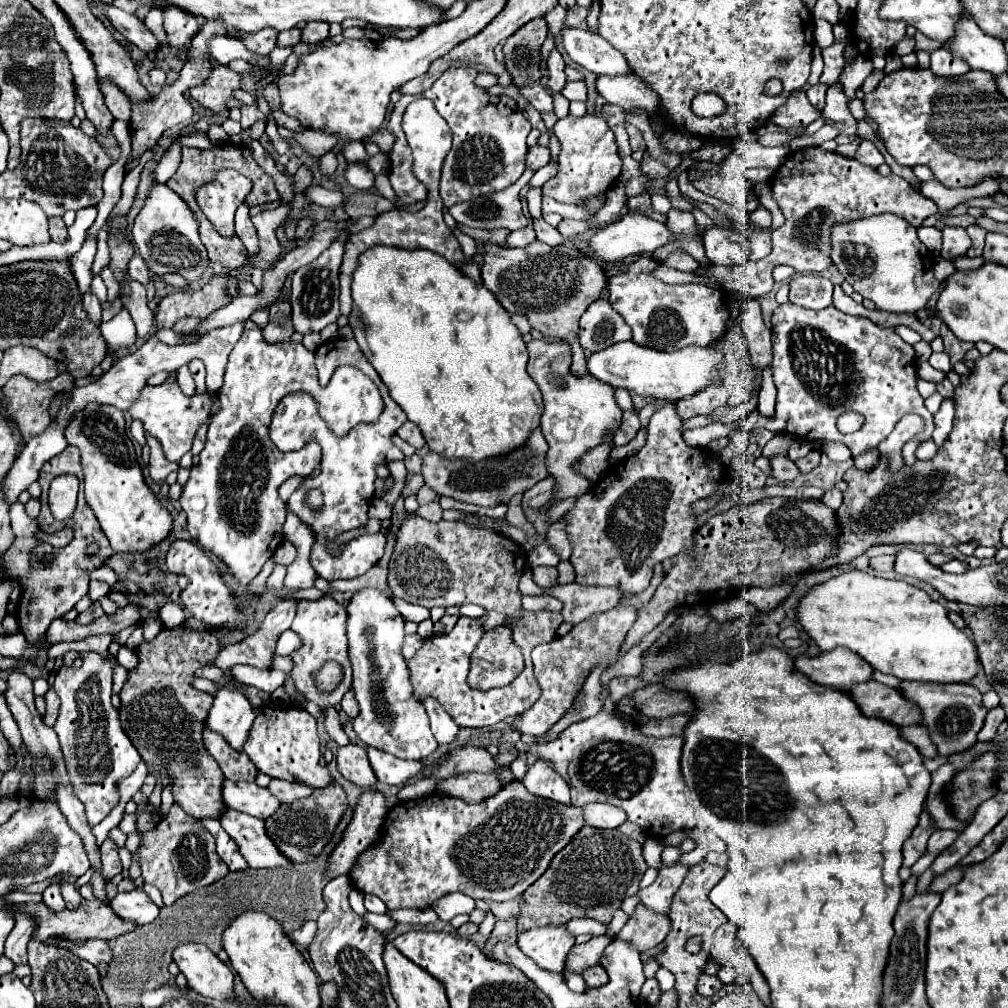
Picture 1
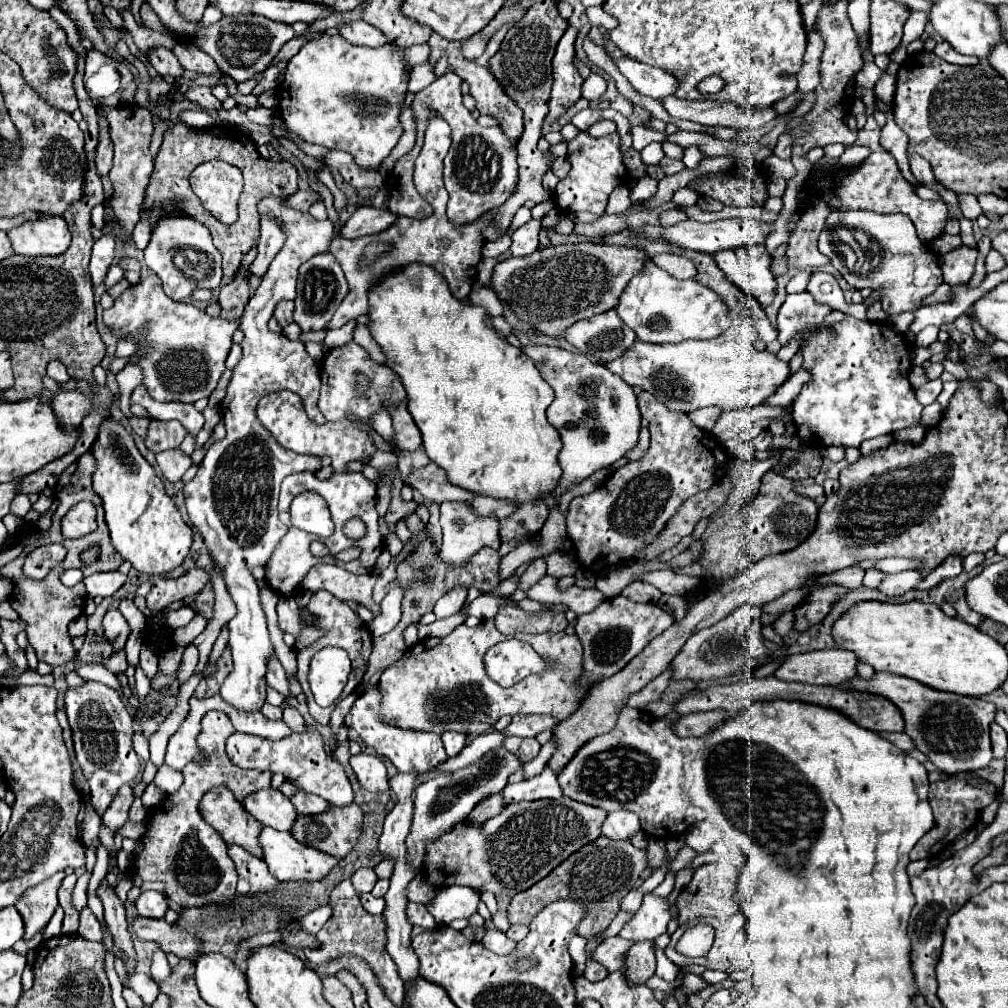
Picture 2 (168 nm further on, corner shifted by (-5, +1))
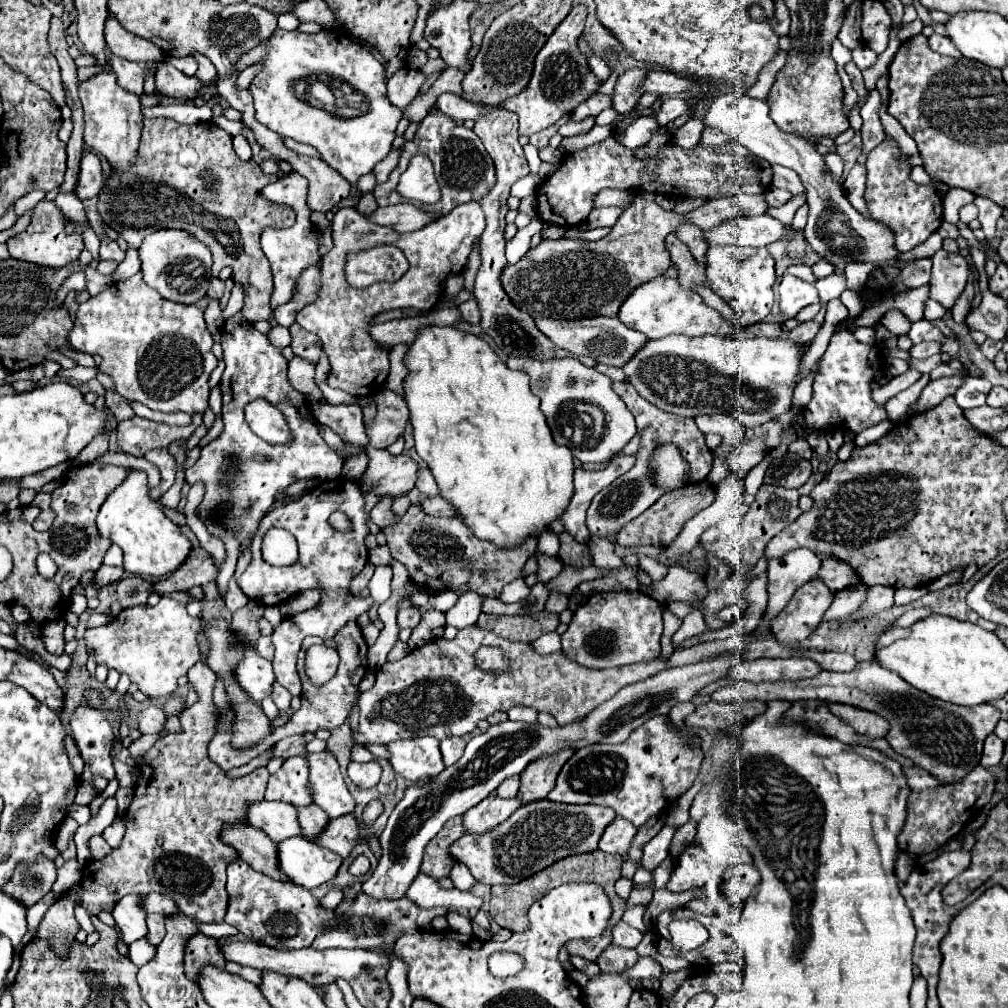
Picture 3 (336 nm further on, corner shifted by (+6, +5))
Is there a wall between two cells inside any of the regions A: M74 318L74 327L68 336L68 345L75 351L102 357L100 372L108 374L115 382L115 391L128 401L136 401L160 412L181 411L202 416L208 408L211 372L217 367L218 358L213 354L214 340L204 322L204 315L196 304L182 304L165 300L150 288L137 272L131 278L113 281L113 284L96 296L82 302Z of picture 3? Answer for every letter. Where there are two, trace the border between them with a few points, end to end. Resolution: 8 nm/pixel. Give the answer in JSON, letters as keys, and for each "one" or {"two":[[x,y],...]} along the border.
{"A":"one"}

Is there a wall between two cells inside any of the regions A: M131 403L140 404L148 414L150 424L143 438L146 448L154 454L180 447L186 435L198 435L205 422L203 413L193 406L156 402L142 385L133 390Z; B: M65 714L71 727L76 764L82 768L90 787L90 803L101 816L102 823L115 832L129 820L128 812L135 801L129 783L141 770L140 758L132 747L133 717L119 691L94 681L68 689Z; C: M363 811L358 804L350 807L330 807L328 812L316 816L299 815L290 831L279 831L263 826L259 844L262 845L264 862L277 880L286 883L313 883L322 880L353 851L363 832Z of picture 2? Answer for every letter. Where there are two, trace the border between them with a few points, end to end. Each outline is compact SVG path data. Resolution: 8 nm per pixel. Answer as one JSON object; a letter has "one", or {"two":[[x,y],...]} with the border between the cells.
{"A":{"two":[[150,419],[176,419],[189,433]]},"B":{"two":[[128,784],[123,784],[118,789],[101,817]]},"C":{"two":[[290,831],[301,843],[306,843],[340,859]]}}

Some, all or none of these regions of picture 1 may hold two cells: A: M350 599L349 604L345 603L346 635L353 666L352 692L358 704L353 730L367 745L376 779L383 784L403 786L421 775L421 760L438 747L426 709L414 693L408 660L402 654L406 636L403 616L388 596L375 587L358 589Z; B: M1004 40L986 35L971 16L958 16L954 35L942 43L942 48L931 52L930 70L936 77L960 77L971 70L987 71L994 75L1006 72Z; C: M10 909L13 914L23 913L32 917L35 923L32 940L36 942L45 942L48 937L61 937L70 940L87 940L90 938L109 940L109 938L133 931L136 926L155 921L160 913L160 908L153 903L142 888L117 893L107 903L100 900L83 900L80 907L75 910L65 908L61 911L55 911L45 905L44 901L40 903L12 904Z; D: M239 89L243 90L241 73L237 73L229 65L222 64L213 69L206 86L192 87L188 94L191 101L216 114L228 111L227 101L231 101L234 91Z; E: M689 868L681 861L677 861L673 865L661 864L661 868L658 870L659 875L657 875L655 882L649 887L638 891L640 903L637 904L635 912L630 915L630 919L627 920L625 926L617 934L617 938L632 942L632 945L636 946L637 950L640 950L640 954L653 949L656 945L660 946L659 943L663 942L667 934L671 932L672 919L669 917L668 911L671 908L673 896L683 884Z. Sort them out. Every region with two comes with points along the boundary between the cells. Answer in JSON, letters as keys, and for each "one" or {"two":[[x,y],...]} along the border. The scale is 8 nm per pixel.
{"A":{"two":[[367,746],[379,748],[399,758],[418,759],[420,761]]},"B":{"two":[[942,48],[947,49],[955,56],[964,60],[972,69]]},"C":{"two":[[107,903],[118,916],[136,925]]},"D":"one","E":{"two":[[640,902],[649,908],[667,913]]}}

